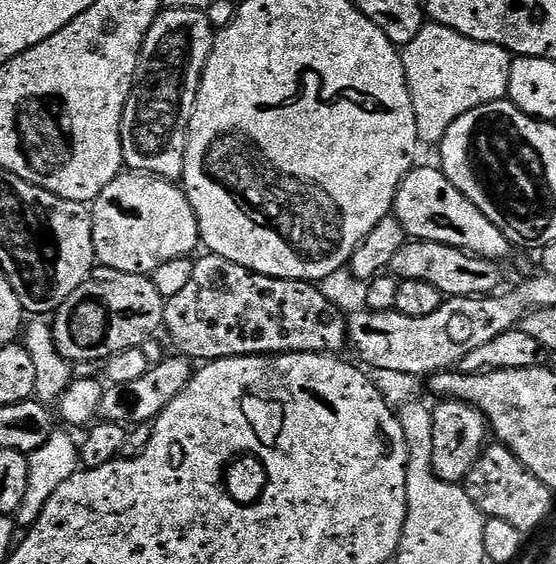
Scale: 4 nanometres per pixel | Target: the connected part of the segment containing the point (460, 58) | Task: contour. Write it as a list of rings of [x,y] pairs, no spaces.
[[[427,23],[424,24],[421,31],[417,31],[417,39],[413,39],[413,43],[402,46],[401,56],[409,95],[413,99],[413,115],[417,119],[417,135],[424,146],[438,146],[445,131],[449,131],[451,124],[457,119],[461,119],[461,115],[465,115],[465,111],[473,111],[485,103],[502,101],[507,97],[509,71],[513,57],[501,45],[474,41],[444,25]]]

